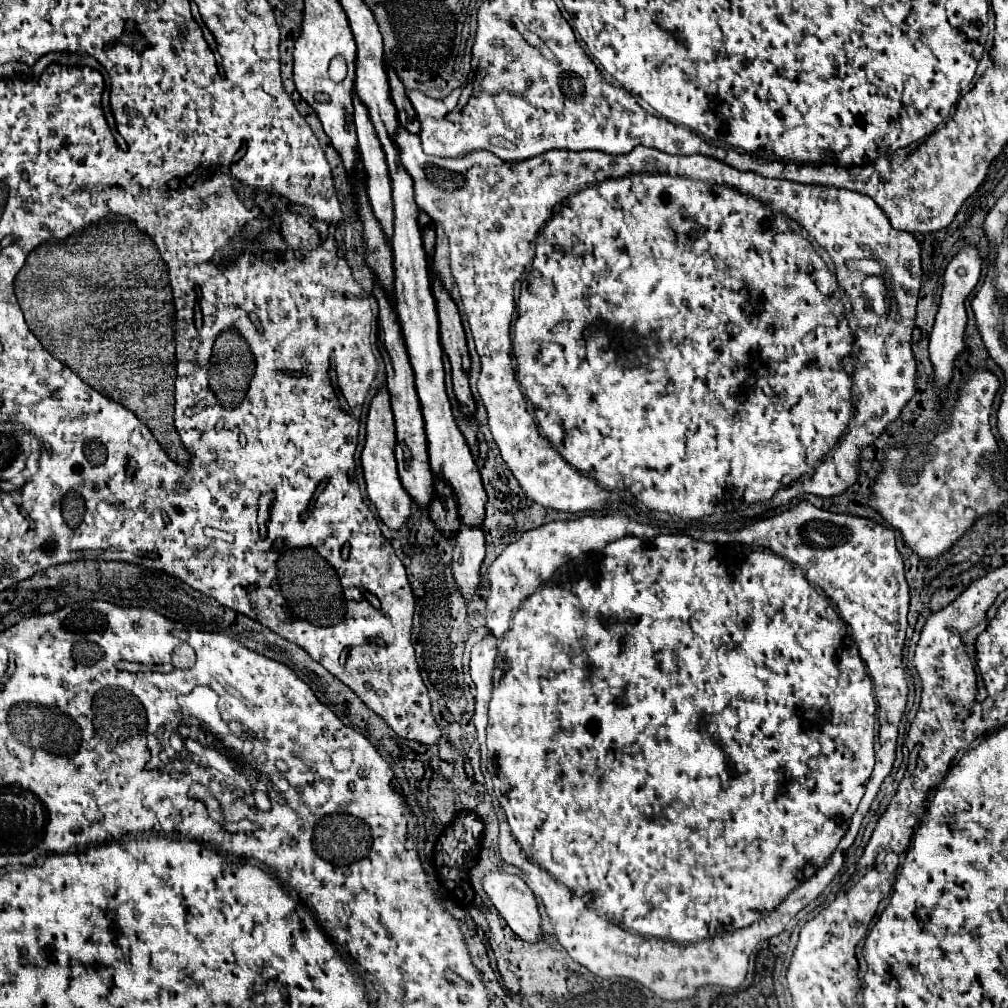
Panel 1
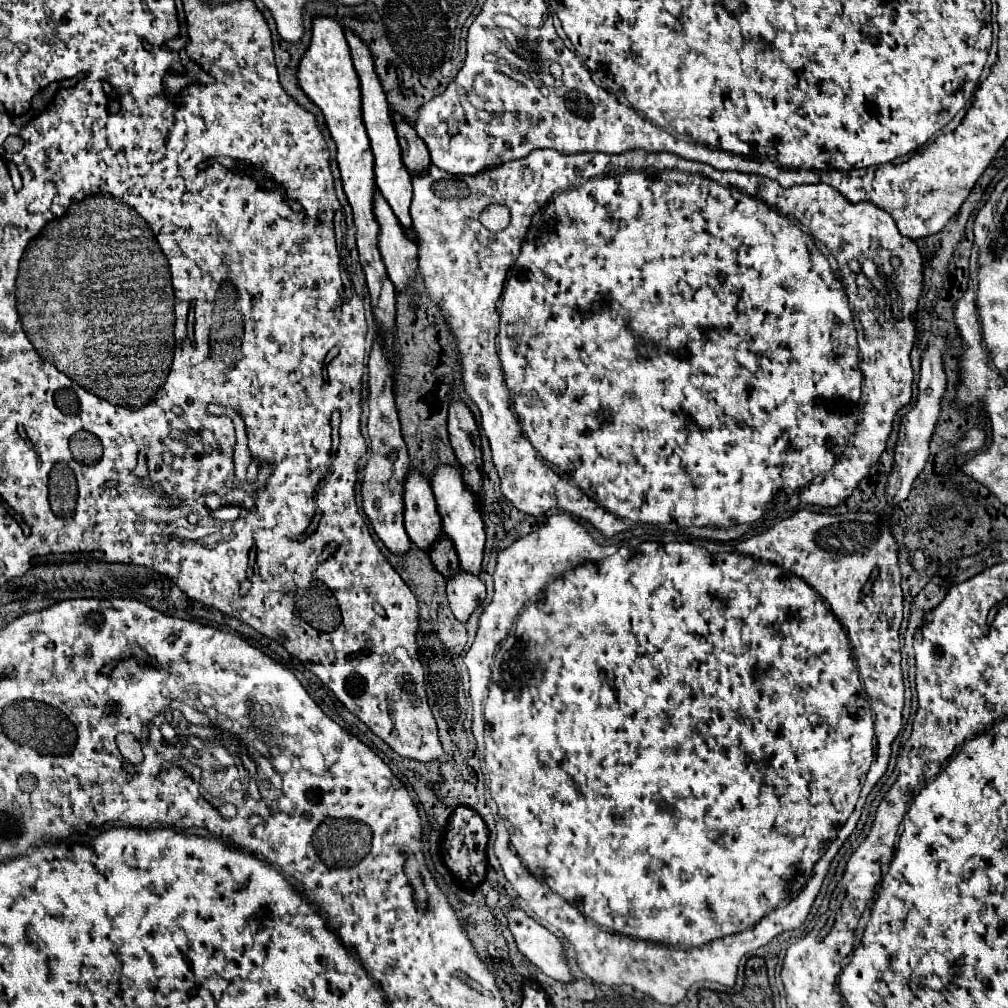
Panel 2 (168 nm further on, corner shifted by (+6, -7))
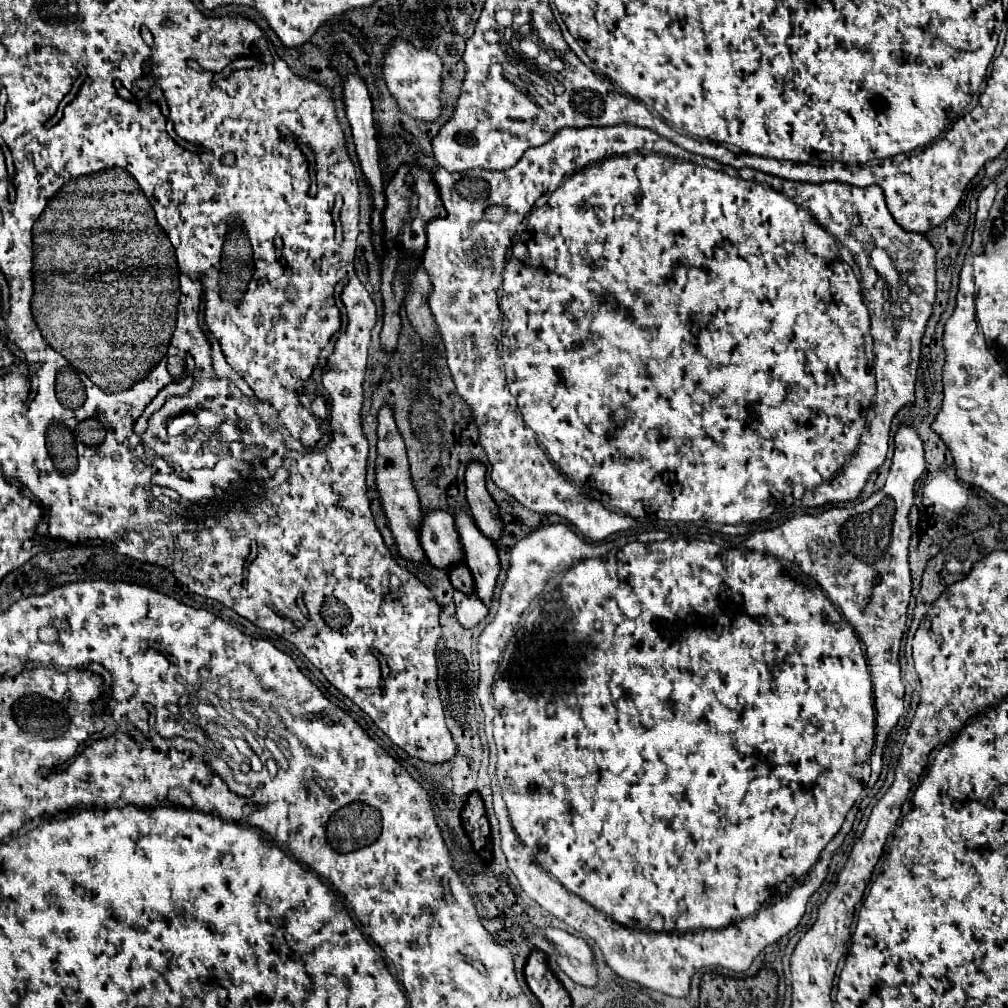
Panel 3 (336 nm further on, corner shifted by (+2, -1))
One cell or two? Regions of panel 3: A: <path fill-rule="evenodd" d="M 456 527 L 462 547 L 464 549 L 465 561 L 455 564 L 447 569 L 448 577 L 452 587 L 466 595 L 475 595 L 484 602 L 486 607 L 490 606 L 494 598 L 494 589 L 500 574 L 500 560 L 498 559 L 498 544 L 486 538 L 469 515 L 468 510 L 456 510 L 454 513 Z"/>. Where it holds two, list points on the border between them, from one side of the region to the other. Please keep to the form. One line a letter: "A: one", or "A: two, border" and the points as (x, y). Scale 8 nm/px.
A: two, border (465, 561), (465, 565), (471, 573), (475, 594)

